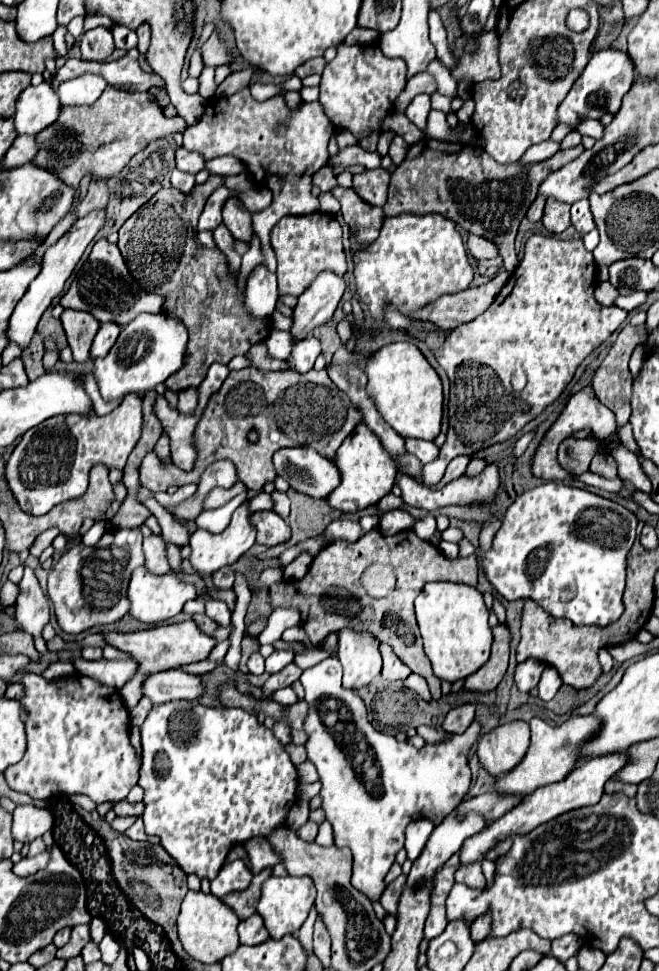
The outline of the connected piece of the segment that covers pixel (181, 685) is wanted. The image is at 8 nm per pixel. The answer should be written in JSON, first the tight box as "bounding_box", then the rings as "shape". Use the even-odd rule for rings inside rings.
{"bounding_box":[144,670,204,704],"shape":[[[184,670],[160,672],[144,682],[144,696],[148,696],[154,704],[164,704],[170,700],[196,700],[202,694],[204,694],[202,676],[188,674]]]}

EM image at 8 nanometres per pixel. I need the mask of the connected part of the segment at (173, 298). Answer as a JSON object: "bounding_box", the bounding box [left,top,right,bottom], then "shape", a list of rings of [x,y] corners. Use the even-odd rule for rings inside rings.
{"bounding_box":[118,174,272,392],"shape":[[[212,174],[208,178],[206,184],[196,186],[196,192],[192,192],[192,196],[184,196],[182,192],[176,192],[176,188],[168,188],[168,190],[160,190],[156,196],[152,196],[152,200],[148,204],[144,204],[142,208],[138,208],[134,212],[132,218],[126,220],[126,224],[120,228],[120,240],[118,240],[118,248],[122,252],[122,256],[126,258],[128,270],[130,274],[140,282],[142,288],[146,288],[148,292],[162,292],[162,296],[166,296],[166,310],[170,312],[172,318],[178,318],[184,322],[184,326],[188,328],[190,340],[188,340],[188,360],[184,364],[184,368],[180,372],[176,372],[176,376],[170,376],[164,386],[166,390],[172,392],[182,392],[186,388],[196,388],[210,364],[220,362],[220,364],[228,364],[236,354],[244,354],[250,350],[250,346],[262,342],[268,338],[268,334],[272,332],[272,320],[270,318],[254,318],[246,306],[244,306],[244,290],[238,288],[238,276],[240,272],[232,272],[228,266],[228,260],[218,252],[218,250],[208,250],[204,248],[198,238],[196,238],[196,224],[198,218],[202,214],[202,208],[208,200],[208,196],[222,186],[222,176]]]}

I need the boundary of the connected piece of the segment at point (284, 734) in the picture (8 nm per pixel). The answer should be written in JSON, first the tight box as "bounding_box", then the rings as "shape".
{"bounding_box":[272,720,290,744],"shape":[[[276,720],[272,730],[274,730],[274,736],[278,738],[280,744],[290,744],[290,726],[284,720]]]}

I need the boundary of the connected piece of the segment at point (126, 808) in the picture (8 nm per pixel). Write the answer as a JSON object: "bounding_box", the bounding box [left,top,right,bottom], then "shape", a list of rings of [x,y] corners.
{"bounding_box":[114,800,144,816],"shape":[[[122,800],[122,802],[116,802],[116,804],[114,804],[116,816],[140,816],[142,810],[144,810],[144,808],[142,808],[142,802],[140,802],[140,804],[130,804],[130,802]]]}

